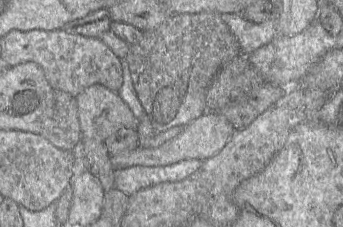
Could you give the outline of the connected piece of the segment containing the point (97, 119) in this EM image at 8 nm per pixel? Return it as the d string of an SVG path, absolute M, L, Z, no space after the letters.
M101 84L89 86L76 96L81 142L94 138L104 141L121 128L137 129L137 119L121 98Z

